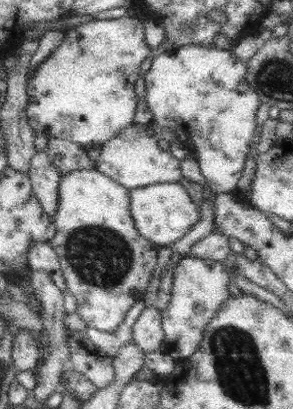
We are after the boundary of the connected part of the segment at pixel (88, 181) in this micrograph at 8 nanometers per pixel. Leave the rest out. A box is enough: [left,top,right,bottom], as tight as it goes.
[51,168,163,334]

